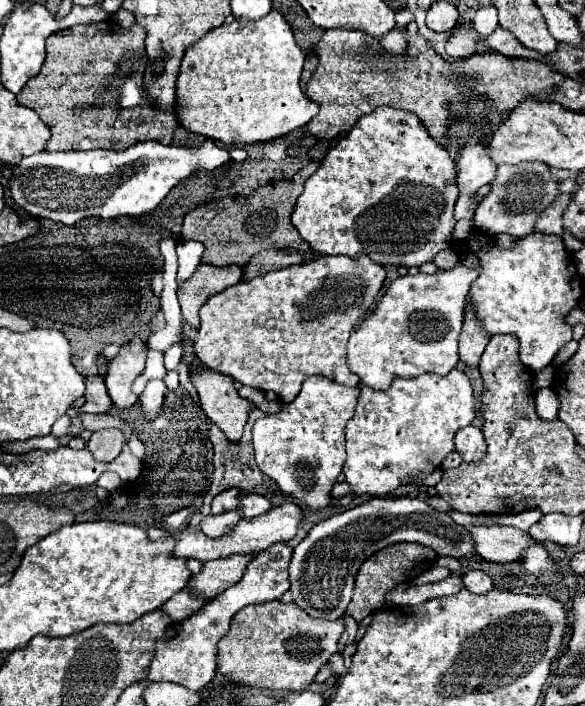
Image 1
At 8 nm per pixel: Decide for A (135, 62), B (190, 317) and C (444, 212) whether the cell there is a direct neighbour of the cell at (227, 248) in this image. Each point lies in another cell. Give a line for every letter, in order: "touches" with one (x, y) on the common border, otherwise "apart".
A: apart
B: touches (222, 266)
C: touches (293, 211)

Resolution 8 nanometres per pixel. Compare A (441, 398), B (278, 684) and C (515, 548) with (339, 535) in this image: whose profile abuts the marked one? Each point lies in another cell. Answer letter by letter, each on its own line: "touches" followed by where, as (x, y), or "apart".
A: touches (380, 496)
B: touches (314, 616)
C: touches (470, 539)

